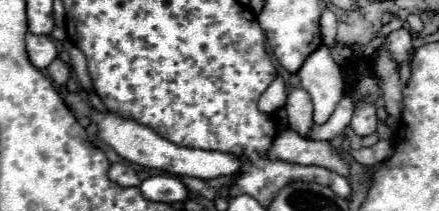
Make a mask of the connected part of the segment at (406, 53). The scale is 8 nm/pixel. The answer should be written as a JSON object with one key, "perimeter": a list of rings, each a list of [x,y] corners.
{"perimeter":[[[399,28],[395,32],[391,32],[385,42],[381,44],[381,48],[389,48],[389,54],[393,56],[393,60],[397,60],[397,64],[409,62],[413,58],[413,34],[407,28]]]}

